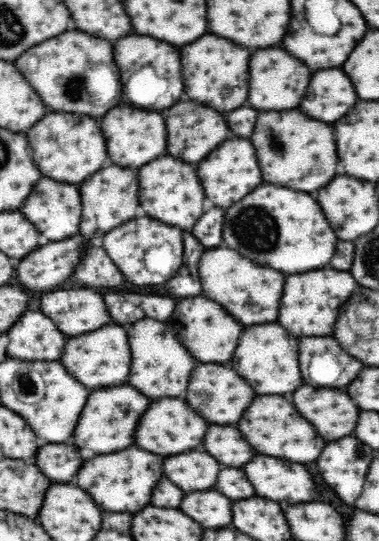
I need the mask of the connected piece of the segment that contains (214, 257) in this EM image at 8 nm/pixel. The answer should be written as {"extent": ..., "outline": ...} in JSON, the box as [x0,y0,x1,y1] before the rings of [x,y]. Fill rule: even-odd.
{"extent":[197,246,285,326],"outline":[[[227,246],[205,248],[199,258],[197,271],[203,296],[229,310],[237,322],[251,326],[277,320],[279,300],[285,284],[285,276],[281,272],[249,262],[237,250],[231,250]]]}

